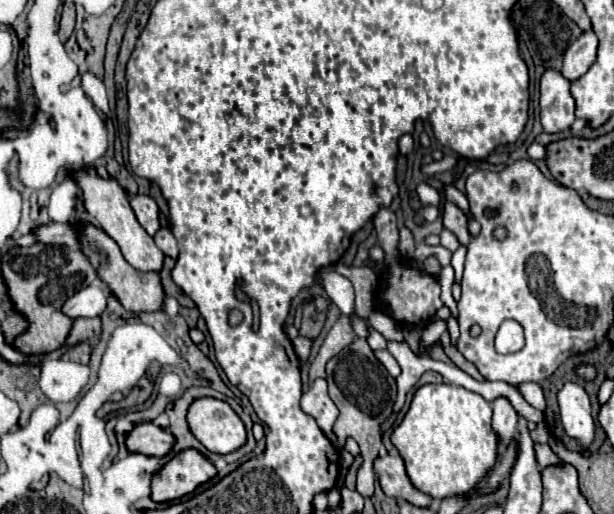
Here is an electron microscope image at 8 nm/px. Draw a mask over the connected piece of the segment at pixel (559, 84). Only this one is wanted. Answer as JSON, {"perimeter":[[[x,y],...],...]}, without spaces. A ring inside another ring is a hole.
{"perimeter":[[[546,70],[540,80],[540,120],[544,132],[564,132],[574,122],[574,98],[570,94],[570,82],[554,70]]]}

